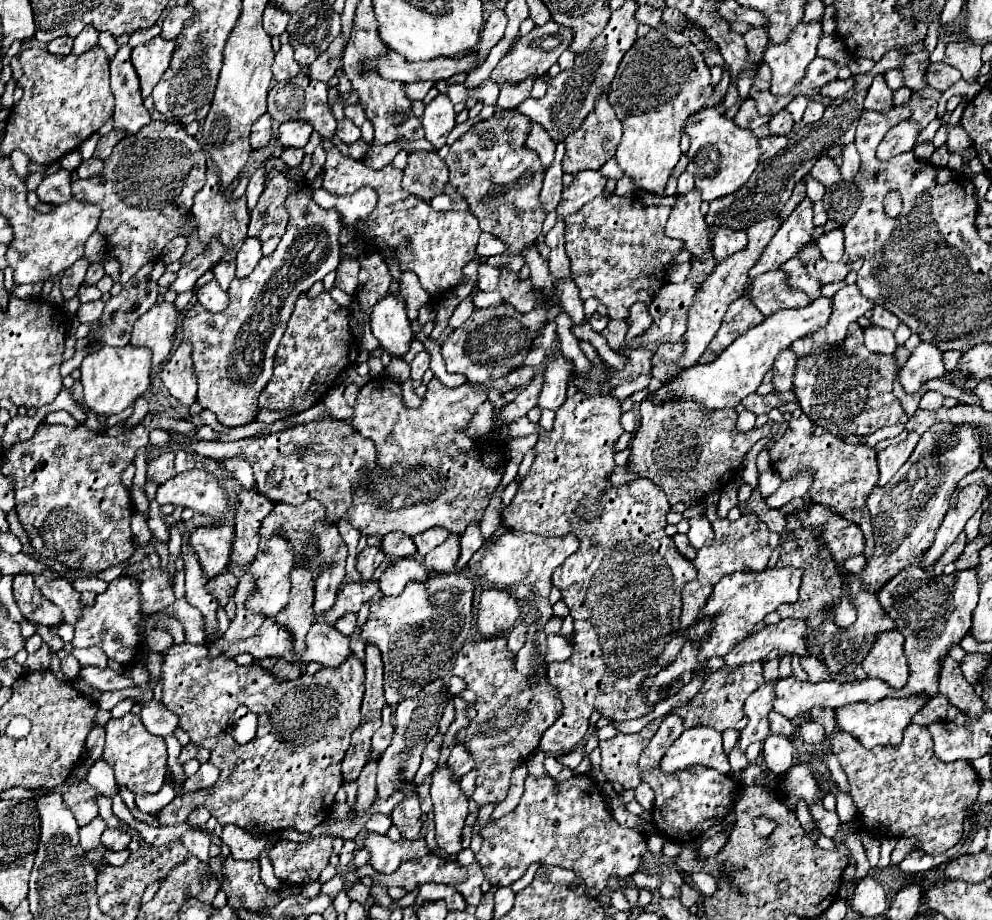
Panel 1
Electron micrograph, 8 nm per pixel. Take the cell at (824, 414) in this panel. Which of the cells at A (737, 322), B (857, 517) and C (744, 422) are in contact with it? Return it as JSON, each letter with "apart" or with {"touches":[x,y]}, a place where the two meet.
{"A":"apart","B":{"touches":[811,420]},"C":"apart"}

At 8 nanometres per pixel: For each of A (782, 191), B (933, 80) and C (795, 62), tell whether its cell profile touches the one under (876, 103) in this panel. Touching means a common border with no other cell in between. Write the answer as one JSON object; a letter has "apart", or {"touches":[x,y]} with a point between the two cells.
{"A":{"touches":[868,89]},"B":"apart","C":"apart"}

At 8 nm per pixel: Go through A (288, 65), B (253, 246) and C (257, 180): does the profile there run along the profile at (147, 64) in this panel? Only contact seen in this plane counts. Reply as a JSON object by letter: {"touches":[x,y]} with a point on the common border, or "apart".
{"A":"apart","B":"apart","C":"apart"}

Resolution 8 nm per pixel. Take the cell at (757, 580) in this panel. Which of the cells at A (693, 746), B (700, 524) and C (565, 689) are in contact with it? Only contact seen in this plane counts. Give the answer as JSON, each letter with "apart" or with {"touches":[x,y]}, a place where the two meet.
{"A":"apart","B":"apart","C":{"touches":[675,658]}}

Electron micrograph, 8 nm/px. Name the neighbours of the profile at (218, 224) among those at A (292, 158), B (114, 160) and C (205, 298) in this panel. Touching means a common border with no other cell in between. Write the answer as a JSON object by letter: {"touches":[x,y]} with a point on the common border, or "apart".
{"A":"apart","B":{"touches":[193,199]},"C":"apart"}

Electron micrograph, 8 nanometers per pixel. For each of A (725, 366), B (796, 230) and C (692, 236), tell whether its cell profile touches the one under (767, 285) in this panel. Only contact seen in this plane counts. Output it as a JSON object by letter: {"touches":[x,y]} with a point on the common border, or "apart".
{"A":{"touches":[789,309]},"B":{"touches":[762,273]},"C":"apart"}

